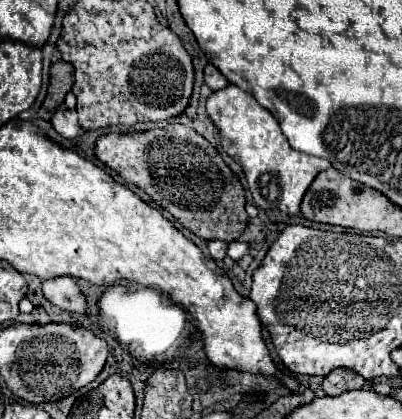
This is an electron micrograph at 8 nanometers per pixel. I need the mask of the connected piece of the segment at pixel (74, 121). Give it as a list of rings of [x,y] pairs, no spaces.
[[[58,110],[52,116],[52,126],[54,126],[54,130],[60,136],[64,136],[64,138],[76,138],[78,132],[80,132],[76,110]]]

